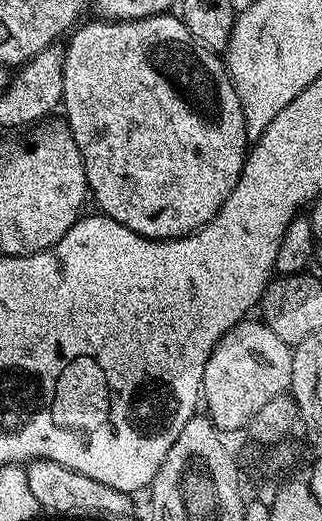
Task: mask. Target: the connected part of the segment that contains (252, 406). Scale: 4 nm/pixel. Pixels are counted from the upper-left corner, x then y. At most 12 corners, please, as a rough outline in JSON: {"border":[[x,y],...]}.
{"border":[[236,322],[203,368],[203,406],[244,431],[289,390],[290,343]]}

